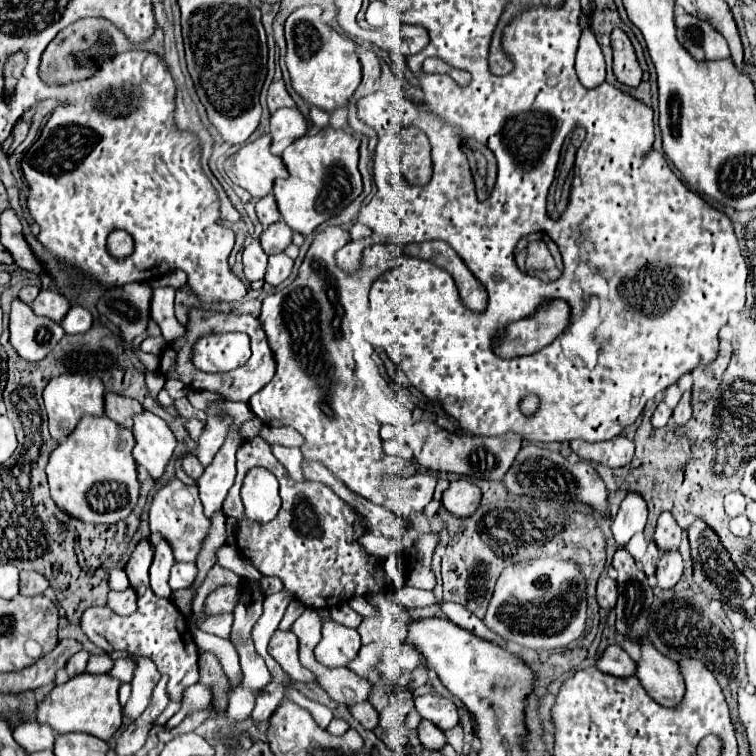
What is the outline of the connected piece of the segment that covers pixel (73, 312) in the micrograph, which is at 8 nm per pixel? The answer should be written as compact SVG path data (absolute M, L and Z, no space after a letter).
M79 305L71 307L65 319L61 321L61 327L65 329L65 333L85 333L91 329L91 325L93 325L93 315Z

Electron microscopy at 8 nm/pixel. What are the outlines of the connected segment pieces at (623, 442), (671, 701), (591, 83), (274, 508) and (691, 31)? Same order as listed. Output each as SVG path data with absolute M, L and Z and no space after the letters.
M621 435L613 437L609 441L601 441L601 443L587 443L581 439L573 439L573 441L569 441L569 447L581 459L601 463L605 467L627 465L633 459L633 451L635 451L633 441L627 437L621 437Z
M647 639L641 641L637 679L641 681L645 691L663 707L677 707L677 703L681 703L685 695L685 683L679 665L661 655Z
M581 15L581 27L585 29L585 35L589 39L581 39L581 43L579 43L575 69L577 69L577 77L579 77L581 85L587 89L593 89L605 81L605 59L603 59L603 53L601 53L601 47L597 43L595 35L589 31L587 21L589 19L585 15Z
M255 467L245 476L241 497L245 505L245 515L257 523L269 523L281 507L279 483L271 471Z
M681 13L675 17L677 39L695 59L725 59L729 57L729 47L725 37L719 35L715 27L699 17Z

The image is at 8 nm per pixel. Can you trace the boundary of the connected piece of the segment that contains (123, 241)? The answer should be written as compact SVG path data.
M115 230L109 234L107 238L107 250L115 258L126 258L131 255L133 249L133 239L126 231Z

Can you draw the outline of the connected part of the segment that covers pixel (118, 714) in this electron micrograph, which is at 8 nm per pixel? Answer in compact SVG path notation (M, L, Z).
M91 673L77 675L69 679L65 685L57 685L39 703L37 721L51 725L55 733L83 731L109 741L121 729L121 719L123 719L123 707L119 705L119 697L117 697L119 687L121 681L111 675L91 675Z

